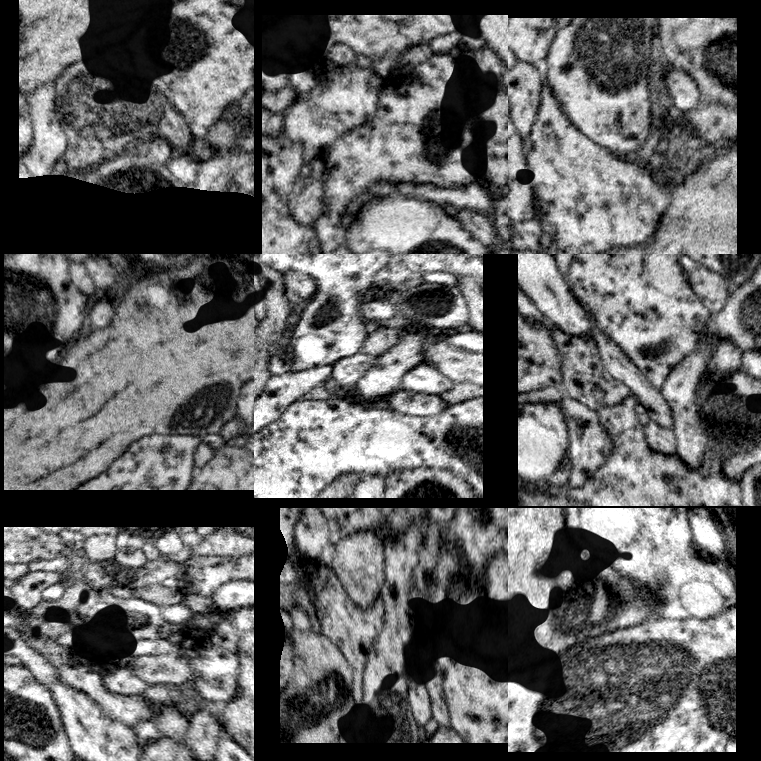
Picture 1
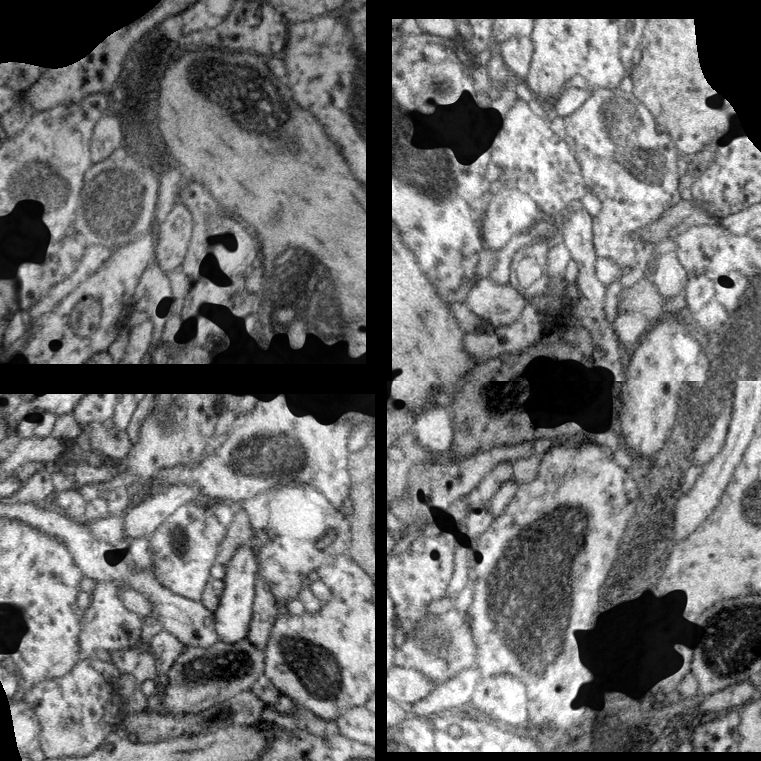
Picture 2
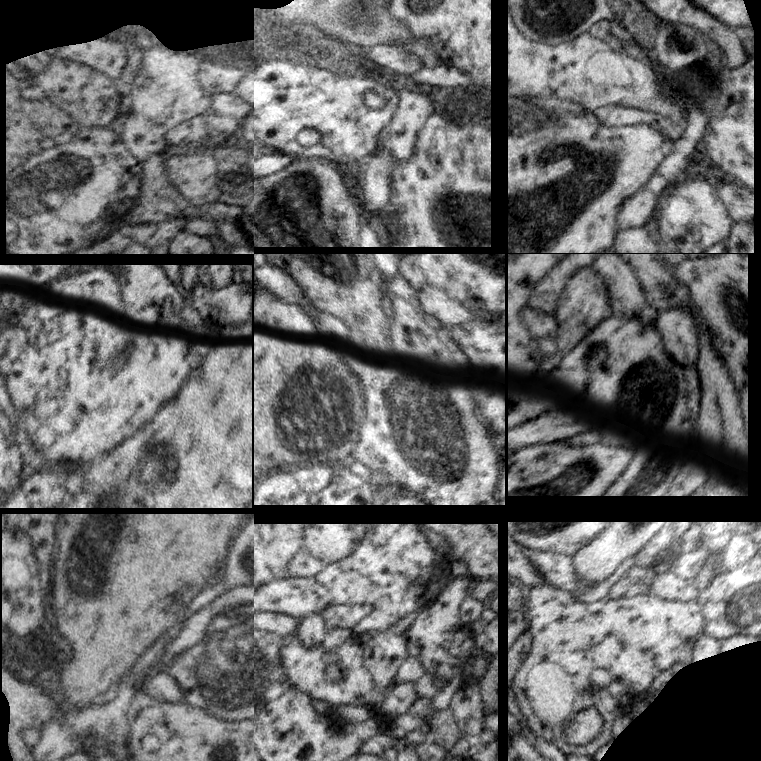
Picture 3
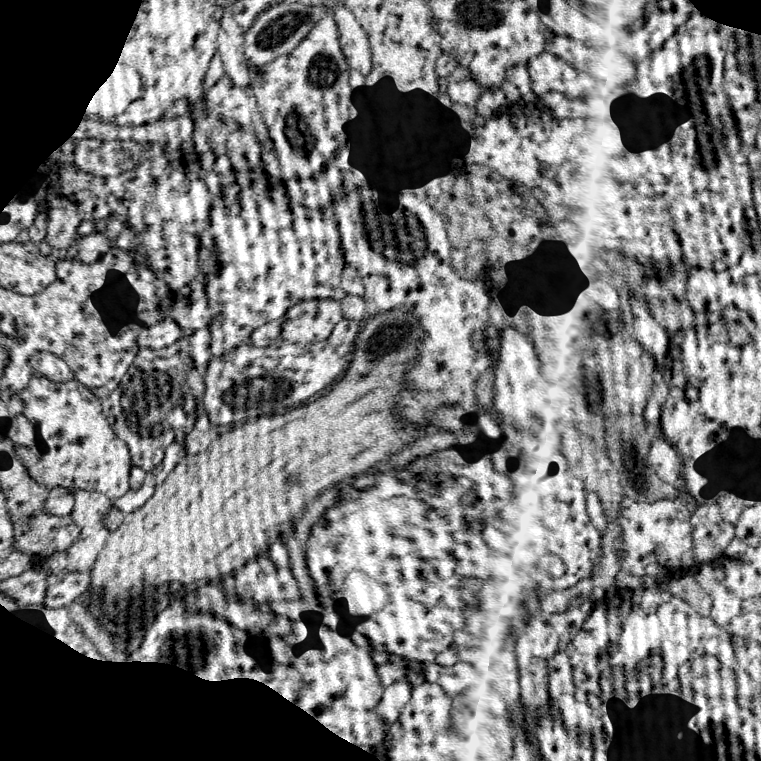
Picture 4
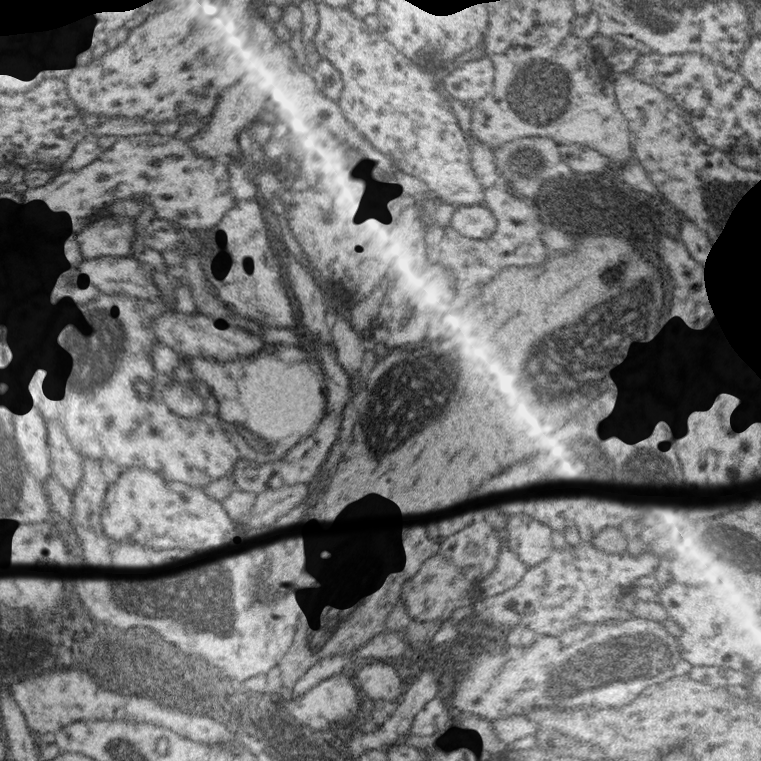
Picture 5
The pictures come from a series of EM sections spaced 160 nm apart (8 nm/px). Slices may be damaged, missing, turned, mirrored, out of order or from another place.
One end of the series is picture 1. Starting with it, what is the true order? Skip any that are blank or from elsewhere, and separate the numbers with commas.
1, 5, 2, 3, 4

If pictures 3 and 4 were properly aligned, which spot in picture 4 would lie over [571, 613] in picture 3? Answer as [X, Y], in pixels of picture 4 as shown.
[197, 73]

